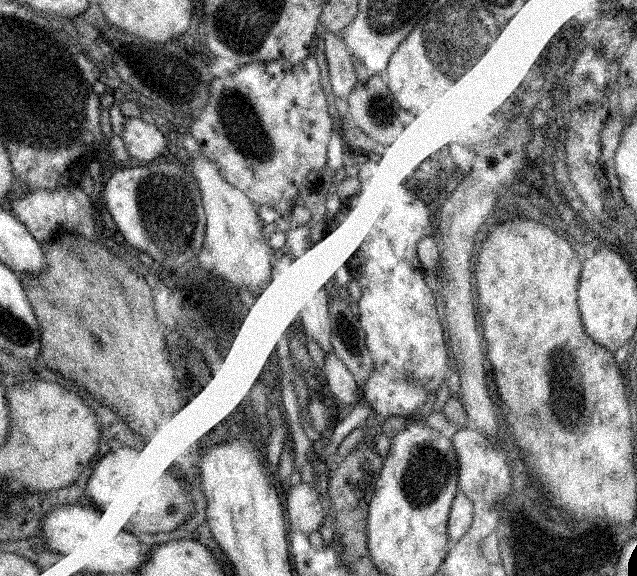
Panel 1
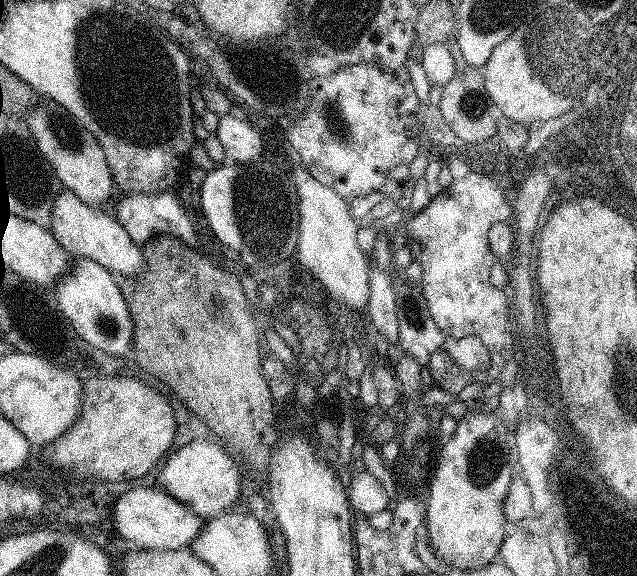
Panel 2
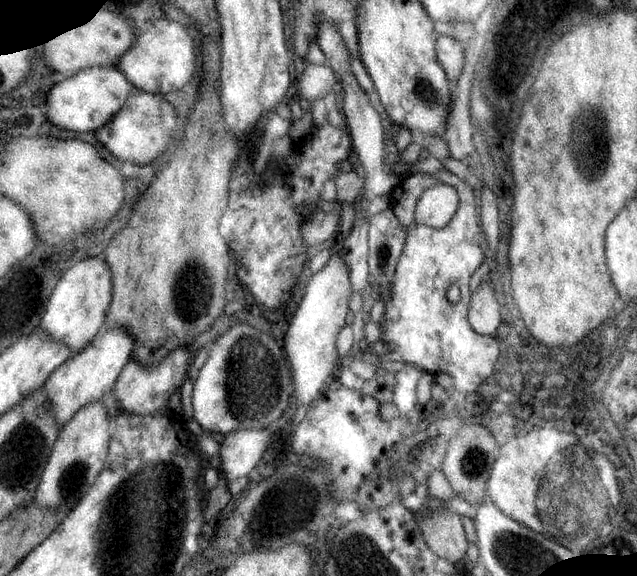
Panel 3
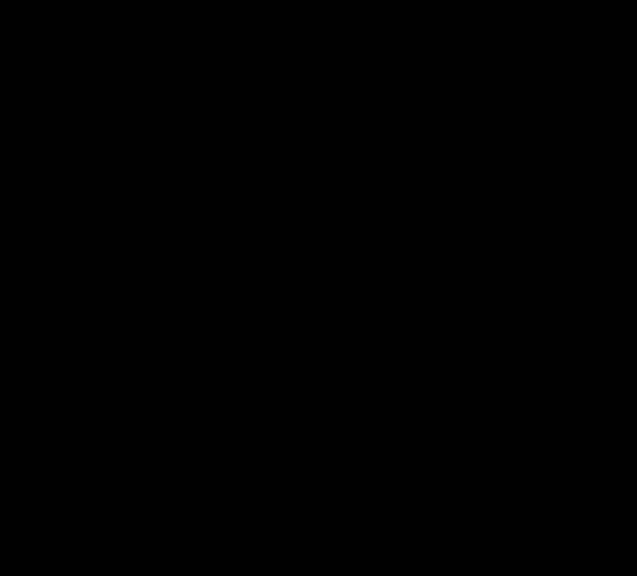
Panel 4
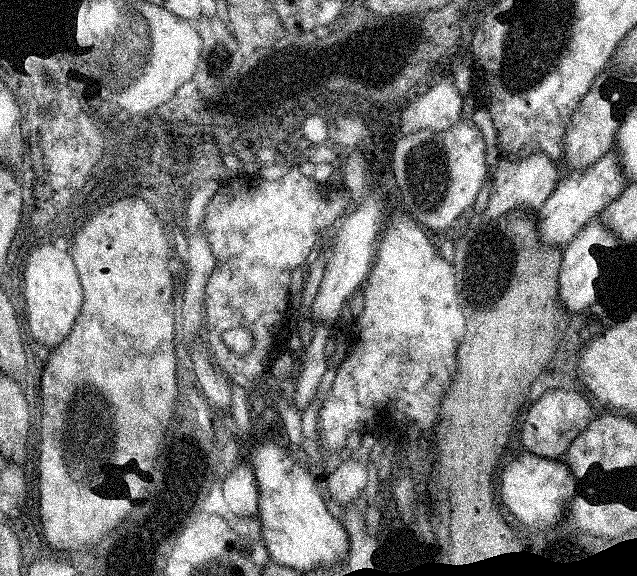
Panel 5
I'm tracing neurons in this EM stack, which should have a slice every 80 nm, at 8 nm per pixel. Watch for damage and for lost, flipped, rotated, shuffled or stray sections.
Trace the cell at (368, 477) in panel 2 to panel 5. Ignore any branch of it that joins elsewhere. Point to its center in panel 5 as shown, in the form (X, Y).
(346, 485)

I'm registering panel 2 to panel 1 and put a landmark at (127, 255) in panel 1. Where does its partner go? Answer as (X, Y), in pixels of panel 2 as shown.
(218, 251)

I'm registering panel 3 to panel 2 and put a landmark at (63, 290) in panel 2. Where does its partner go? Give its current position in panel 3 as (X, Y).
(41, 337)

